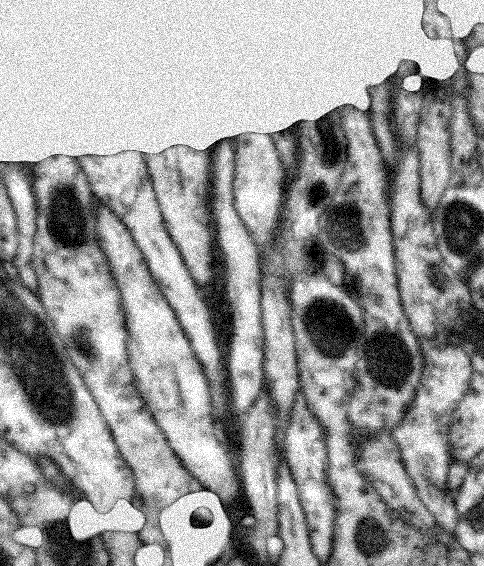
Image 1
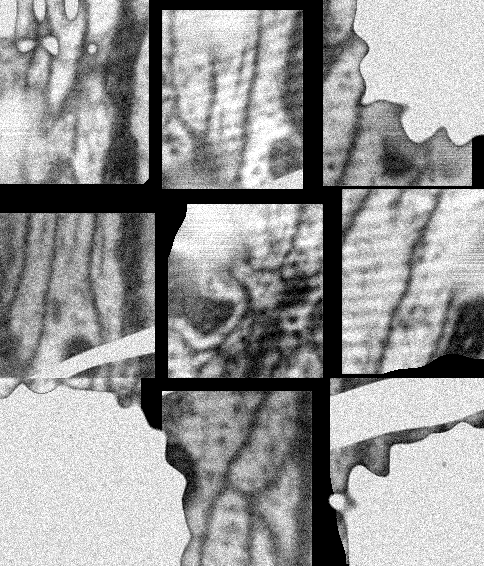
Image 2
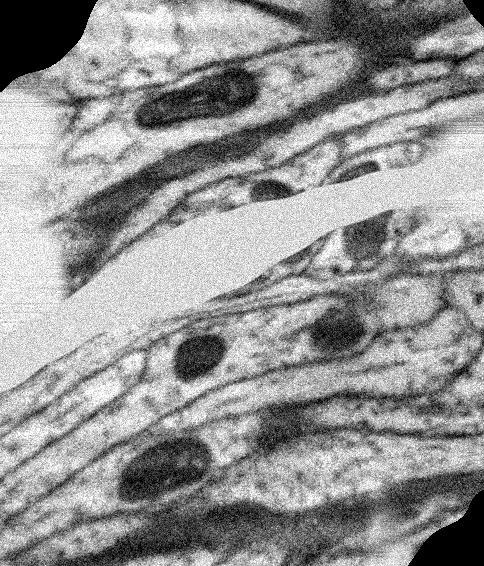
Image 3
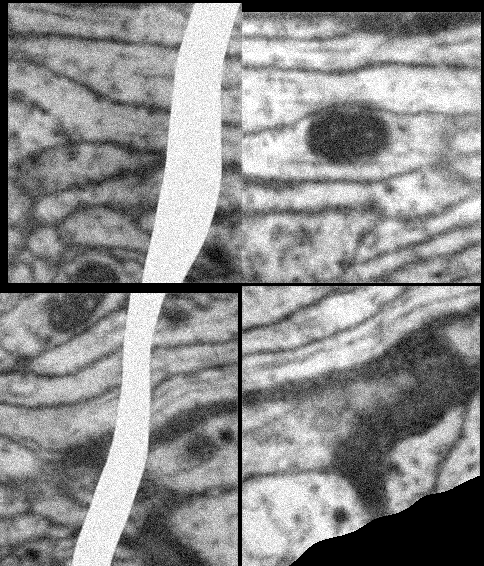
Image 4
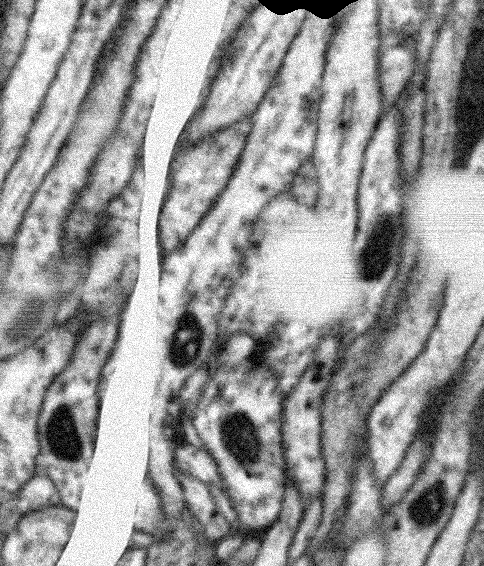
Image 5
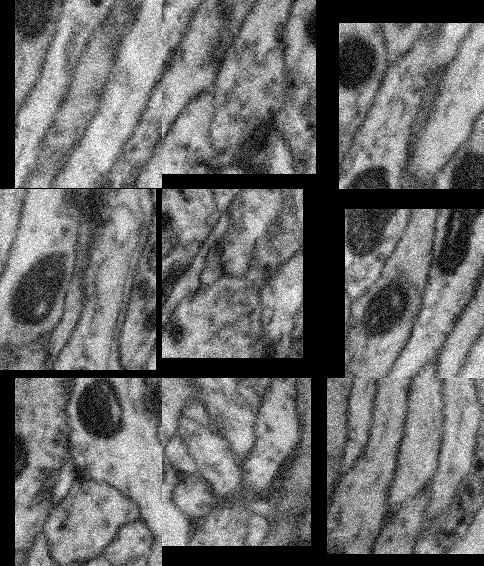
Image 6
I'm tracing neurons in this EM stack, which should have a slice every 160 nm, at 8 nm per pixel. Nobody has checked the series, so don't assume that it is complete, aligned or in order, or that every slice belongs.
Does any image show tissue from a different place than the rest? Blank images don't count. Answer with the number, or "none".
none

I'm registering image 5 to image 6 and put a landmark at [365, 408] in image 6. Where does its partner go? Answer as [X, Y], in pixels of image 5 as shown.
[388, 455]

